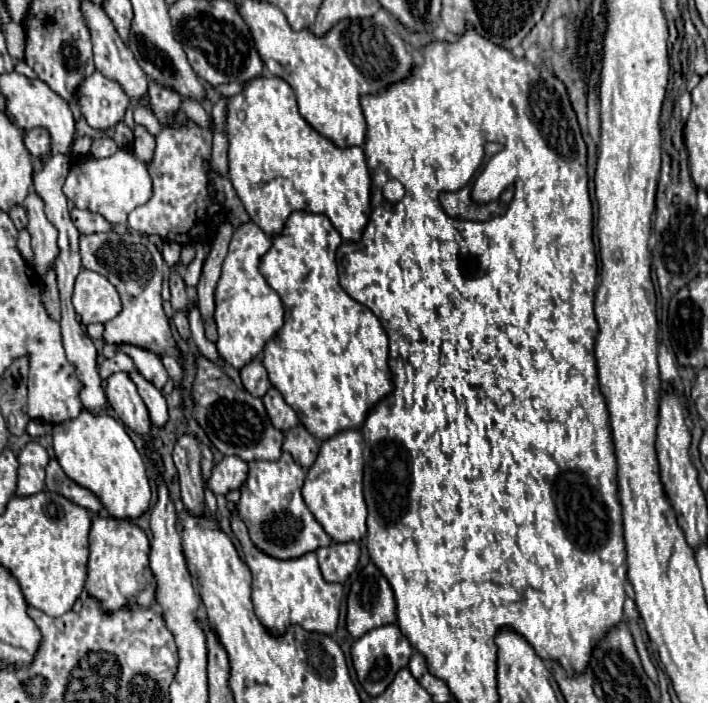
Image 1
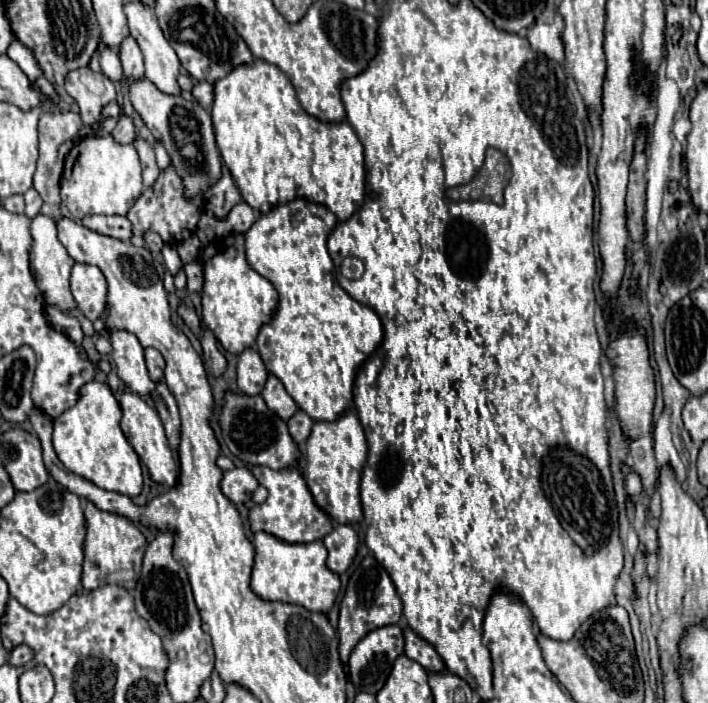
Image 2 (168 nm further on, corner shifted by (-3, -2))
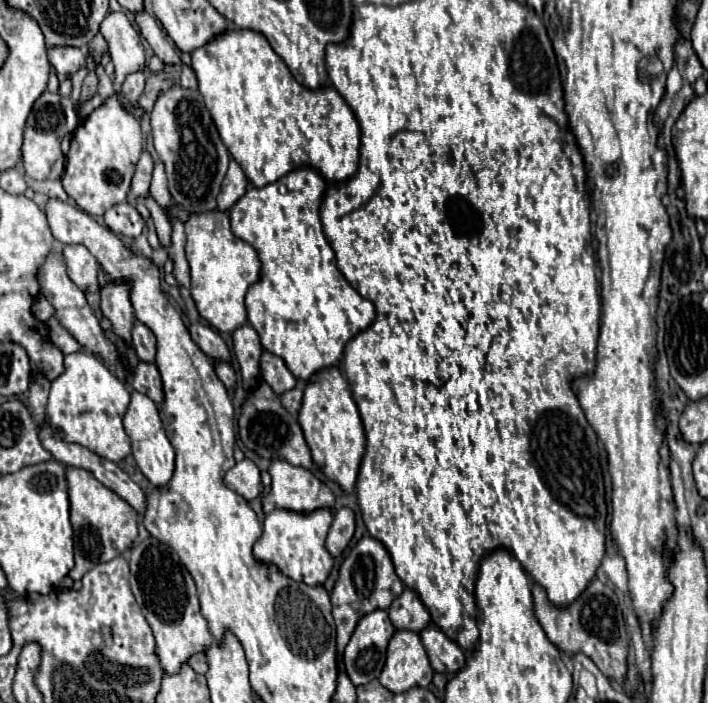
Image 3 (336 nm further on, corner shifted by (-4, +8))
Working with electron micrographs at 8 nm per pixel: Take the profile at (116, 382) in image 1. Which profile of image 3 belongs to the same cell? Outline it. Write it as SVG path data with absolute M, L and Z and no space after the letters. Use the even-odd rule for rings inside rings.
M131 392L131 404L129 404L129 410L123 418L123 424L125 424L125 432L127 436L131 438L131 452L133 452L133 458L137 462L137 468L143 472L143 476L155 486L155 488L161 488L163 484L167 484L173 476L173 468L175 468L175 450L163 430L163 424L161 424L161 418L159 418L159 410L157 410L157 404L141 394L141 392Z

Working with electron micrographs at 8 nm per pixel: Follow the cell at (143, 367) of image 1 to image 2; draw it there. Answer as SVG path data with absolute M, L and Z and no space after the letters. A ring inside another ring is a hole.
M144 348L144 358L146 358L150 378L154 382L160 382L164 378L164 368L166 368L166 362L164 362L162 354L156 348Z

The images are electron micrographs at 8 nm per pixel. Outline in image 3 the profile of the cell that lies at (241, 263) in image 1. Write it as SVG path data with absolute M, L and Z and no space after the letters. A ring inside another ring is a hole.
M221 210L189 216L185 222L185 236L185 256L191 270L191 296L199 316L219 332L233 332L247 324L245 294L261 276L261 264L255 256L255 248L231 232L229 216Z

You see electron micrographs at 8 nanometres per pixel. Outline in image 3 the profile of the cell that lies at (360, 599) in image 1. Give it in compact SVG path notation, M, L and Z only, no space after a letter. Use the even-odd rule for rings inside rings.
M363 536L357 546L349 552L349 556L343 560L339 568L339 578L331 590L331 604L333 604L333 620L337 626L337 654L343 654L343 648L347 646L357 622L361 616L381 608L385 610L395 596L403 592L403 582L393 570L391 556L387 548L375 540L373 536Z

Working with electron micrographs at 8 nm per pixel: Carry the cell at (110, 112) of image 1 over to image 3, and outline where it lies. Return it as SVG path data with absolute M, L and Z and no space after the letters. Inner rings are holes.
M71 46L47 48L47 54L59 76L75 74L81 66L85 66L85 54L81 48L71 48Z

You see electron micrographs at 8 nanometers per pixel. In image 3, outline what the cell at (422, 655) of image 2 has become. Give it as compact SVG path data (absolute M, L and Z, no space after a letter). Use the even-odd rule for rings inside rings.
M403 588L403 592L387 608L387 614L389 614L393 626L399 630L421 632L431 622L429 610L419 600L417 592L411 588Z

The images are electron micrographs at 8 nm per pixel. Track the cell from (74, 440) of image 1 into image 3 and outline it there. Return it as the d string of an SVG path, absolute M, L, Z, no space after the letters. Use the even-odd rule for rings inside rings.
M73 352L63 358L65 370L51 382L47 416L65 432L67 442L77 442L99 456L121 462L131 452L131 440L123 430L123 414L129 404L127 386L93 354Z

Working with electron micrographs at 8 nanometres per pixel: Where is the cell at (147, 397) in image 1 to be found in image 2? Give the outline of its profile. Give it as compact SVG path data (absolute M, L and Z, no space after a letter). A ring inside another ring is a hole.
M110 332L112 342L112 358L116 364L118 378L136 394L152 396L156 384L150 380L146 362L144 362L144 348L140 346L138 338L128 332Z

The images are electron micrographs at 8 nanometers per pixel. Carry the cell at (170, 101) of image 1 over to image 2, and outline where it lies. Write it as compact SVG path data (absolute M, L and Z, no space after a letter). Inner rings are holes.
M130 2L124 6L126 18L128 18L128 26L130 26L130 34L136 38L136 42L140 44L140 50L144 54L144 64L146 64L146 78L164 94L170 96L180 96L180 86L178 86L178 74L180 74L180 60L174 52L174 48L166 42L156 16L152 14L152 10L148 10L142 2Z

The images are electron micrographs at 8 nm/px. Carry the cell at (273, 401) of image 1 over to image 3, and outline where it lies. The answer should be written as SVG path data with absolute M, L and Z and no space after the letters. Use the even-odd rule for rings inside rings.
M263 350L263 354L261 354L259 370L275 394L283 394L285 390L291 390L297 386L297 378L291 374L291 370L285 366L285 362L267 350Z

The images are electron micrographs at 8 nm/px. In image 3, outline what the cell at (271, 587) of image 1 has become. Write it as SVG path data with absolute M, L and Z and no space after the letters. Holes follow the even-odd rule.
M327 508L315 512L291 512L291 510L273 510L263 522L263 536L255 542L253 554L261 562L277 564L289 578L305 582L309 586L323 584L333 568L333 558L325 548L325 536L331 528L333 514Z

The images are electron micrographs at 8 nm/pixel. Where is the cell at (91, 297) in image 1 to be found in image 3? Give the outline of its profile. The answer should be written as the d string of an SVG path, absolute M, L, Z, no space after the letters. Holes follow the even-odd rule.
M67 244L61 250L63 260L65 260L65 268L67 268L67 276L75 282L75 286L85 292L85 294L93 294L99 290L99 262L97 258L81 244Z

